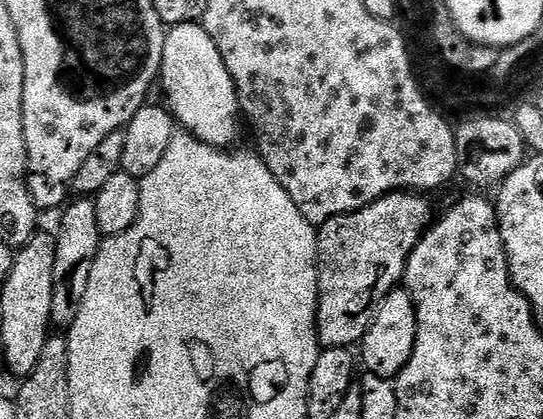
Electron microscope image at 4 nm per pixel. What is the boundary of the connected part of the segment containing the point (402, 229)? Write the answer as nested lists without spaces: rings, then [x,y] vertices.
[[[391,192],[377,202],[344,216],[334,216],[318,229],[319,309],[317,334],[323,348],[358,345],[381,302],[404,279],[411,252],[431,227],[431,204],[417,192]]]

